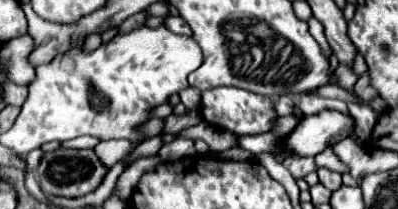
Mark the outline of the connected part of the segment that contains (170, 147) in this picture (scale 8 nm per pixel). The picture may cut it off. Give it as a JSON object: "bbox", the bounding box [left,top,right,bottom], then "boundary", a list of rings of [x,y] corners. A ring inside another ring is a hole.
{"bbox":[158,137,194,161],"boundary":[[[176,137],[174,141],[164,143],[162,149],[158,151],[158,155],[166,161],[178,161],[178,159],[184,159],[184,157],[192,157],[194,155],[194,141]]]}

